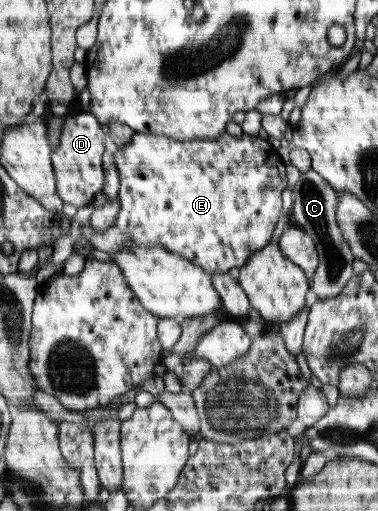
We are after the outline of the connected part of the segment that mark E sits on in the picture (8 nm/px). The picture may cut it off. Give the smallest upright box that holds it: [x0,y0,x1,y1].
[81,132,285,273]

